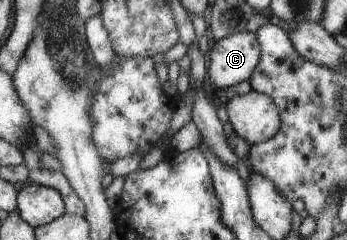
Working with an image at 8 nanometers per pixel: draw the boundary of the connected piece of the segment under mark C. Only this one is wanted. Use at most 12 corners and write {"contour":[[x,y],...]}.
{"contour":[[236,32],[210,50],[219,89],[247,82],[260,64],[255,32]]}

